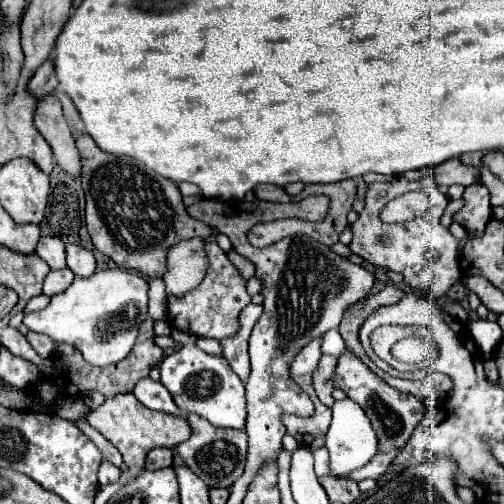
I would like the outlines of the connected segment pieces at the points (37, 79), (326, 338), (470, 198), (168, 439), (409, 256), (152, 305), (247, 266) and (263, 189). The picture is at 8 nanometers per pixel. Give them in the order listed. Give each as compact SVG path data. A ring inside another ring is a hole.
M51 61L43 63L37 73L31 77L29 85L27 85L27 91L37 99L41 101L45 95L49 95L53 89L57 87L57 81L55 81L55 71L53 71L53 65Z
M331 329L331 331L327 331L327 333L323 335L323 345L321 345L321 349L323 349L323 353L335 355L335 357L339 357L339 355L343 353L345 341L343 341L343 337L339 335L337 329Z
M473 183L465 189L465 207L453 215L457 223L461 223L469 235L483 235L485 225L491 219L491 203L487 187L481 183Z
M115 395L103 403L103 407L97 407L85 415L85 421L101 431L101 435L111 441L119 453L123 455L123 461L129 465L127 475L135 477L145 469L145 455L155 447L177 447L179 443L187 441L191 435L191 429L183 417L175 417L161 411L149 411L143 407L133 395Z
M399 175L399 177L395 177L389 183L373 183L373 185L369 185L363 213L351 225L353 241L349 245L351 253L363 257L365 261L375 263L379 267L387 267L387 269L399 271L403 275L403 281L411 289L415 289L415 291L427 291L427 293L433 289L433 299L429 299L429 301L439 311L443 311L443 303L445 303L447 291L453 287L455 281L461 279L459 261L457 261L457 257L459 257L459 241L449 233L449 229L445 229L441 225L441 215L443 215L447 203L449 203L449 197L443 191L439 191L437 183L431 181L431 177L423 177L419 181L409 181L403 175ZM417 189L427 193L429 205L431 205L421 219L405 221L405 223L383 223L379 219L381 209L391 199L395 199L397 195L403 195L407 191L417 191ZM383 237L387 237L387 239L383 239ZM431 247L441 253L439 261L435 261L435 263L429 263L425 259L425 251L431 249Z
M161 279L149 281L148 314L154 321L166 320L167 297L165 297L165 285Z
M229 251L227 257L231 259L231 263L239 269L239 273L245 277L245 279L251 279L255 275L255 265L251 261L247 261L243 255L235 253L235 251Z
M257 185L253 191L255 191L257 199L265 199L265 201L291 201L293 199L285 193L285 189L279 189L277 185L275 187L273 185Z

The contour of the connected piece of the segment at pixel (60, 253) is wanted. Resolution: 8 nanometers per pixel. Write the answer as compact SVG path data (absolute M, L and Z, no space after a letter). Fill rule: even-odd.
M41 237L37 245L37 255L51 267L63 269L65 265L65 243L59 237Z

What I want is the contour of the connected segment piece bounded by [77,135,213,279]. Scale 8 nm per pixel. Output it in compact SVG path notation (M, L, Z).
M87 135L77 137L77 149L81 155L81 185L85 191L85 223L89 237L95 249L113 259L119 269L131 269L147 279L163 277L167 273L167 251L177 241L191 237L207 239L213 233L209 225L187 215L181 191L173 181L159 177L153 169L147 169L135 159L103 153Z

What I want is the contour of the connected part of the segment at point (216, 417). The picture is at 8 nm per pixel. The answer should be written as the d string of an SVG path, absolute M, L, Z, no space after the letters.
M171 327L171 337L175 341L181 341L183 347L173 355L165 357L159 369L161 369L161 383L167 387L179 409L185 413L197 413L215 427L243 429L247 417L245 387L241 379L227 365L227 359L201 351L195 345L195 335L191 335L189 331Z

